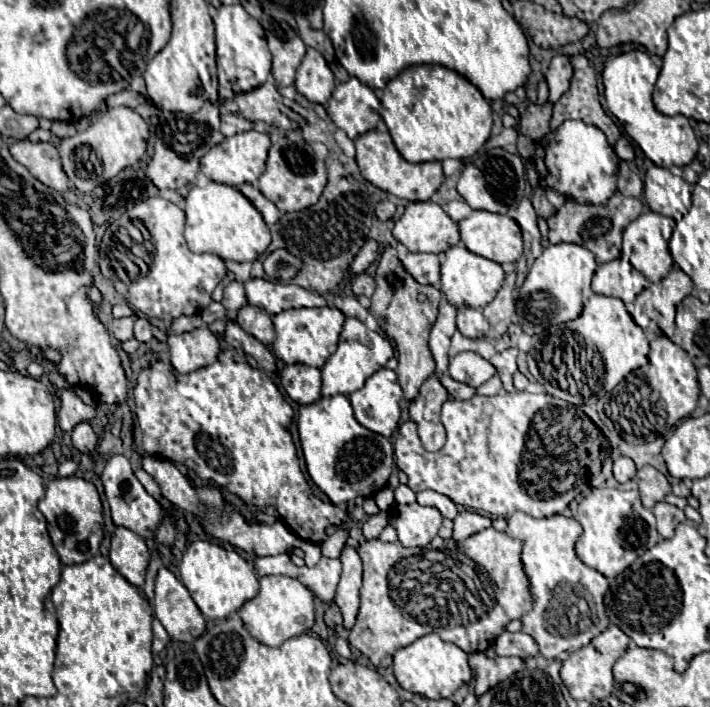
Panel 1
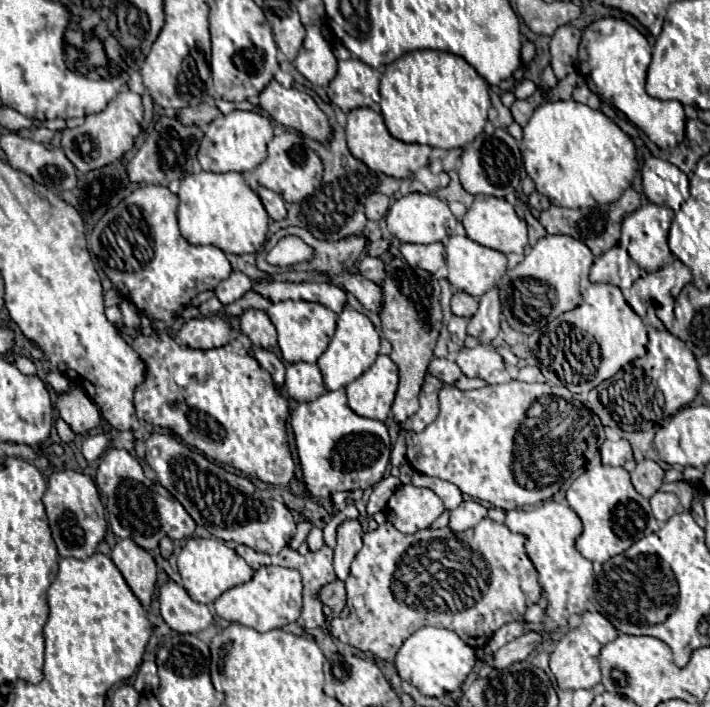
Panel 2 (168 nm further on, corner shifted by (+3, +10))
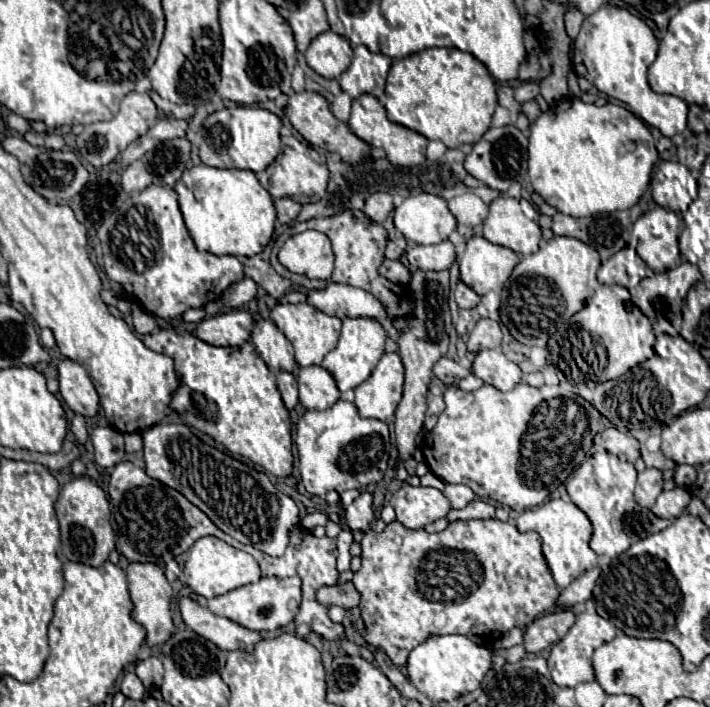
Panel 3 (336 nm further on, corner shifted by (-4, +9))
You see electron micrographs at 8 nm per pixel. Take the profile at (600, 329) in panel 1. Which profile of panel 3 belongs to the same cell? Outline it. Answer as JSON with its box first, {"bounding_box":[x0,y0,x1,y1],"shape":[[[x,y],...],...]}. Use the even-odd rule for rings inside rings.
{"bounding_box":[571,285,655,381],"shape":[[[599,285],[591,293],[589,303],[583,307],[583,311],[575,313],[571,317],[573,323],[579,323],[585,331],[589,331],[595,342],[605,345],[609,355],[609,365],[603,371],[601,381],[617,379],[625,375],[631,367],[647,361],[653,355],[655,335],[649,319],[631,303],[631,295],[621,285]]]}

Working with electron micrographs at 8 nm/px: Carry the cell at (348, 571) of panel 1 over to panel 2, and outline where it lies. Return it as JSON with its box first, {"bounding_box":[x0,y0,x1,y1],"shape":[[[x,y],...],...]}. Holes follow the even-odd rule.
{"bounding_box":[334,520,362,580],"shape":[[[344,520],[338,526],[338,544],[334,548],[334,570],[338,580],[346,580],[350,564],[362,546],[362,524],[358,520]]]}

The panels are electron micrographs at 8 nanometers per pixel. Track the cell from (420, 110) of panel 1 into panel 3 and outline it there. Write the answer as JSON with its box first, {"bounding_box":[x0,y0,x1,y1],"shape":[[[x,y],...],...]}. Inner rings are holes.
{"bounding_box":[384,47,497,149],"shape":[[[431,47],[393,61],[386,79],[384,107],[393,123],[417,131],[429,141],[439,139],[453,149],[463,143],[477,143],[491,127],[497,87],[487,67],[471,53]]]}

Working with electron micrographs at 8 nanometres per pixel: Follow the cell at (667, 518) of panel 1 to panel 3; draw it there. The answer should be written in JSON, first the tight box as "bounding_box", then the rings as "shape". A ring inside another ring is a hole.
{"bounding_box":[653,487,691,519],"shape":[[[675,487],[673,491],[663,491],[657,497],[657,503],[653,505],[653,513],[661,519],[675,519],[685,513],[689,501],[691,501],[691,493],[683,487]]]}

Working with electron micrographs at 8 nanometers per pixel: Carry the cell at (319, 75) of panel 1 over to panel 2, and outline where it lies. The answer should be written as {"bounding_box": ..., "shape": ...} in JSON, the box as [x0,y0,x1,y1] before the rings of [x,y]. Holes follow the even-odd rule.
{"bounding_box":[294,26,338,88],"shape":[[[318,26],[306,28],[306,38],[304,38],[304,44],[302,44],[296,60],[294,60],[294,66],[312,84],[318,84],[324,88],[336,76],[338,60],[332,52],[330,44],[324,40]]]}

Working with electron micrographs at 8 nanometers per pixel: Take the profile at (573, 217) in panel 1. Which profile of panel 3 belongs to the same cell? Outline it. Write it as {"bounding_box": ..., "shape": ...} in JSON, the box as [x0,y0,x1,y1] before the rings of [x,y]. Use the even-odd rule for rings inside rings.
{"bounding_box":[553,211,633,261],"shape":[[[613,211],[593,217],[571,217],[557,213],[553,217],[553,233],[575,237],[589,247],[595,247],[601,255],[601,261],[607,261],[611,255],[621,251],[627,245],[629,231],[633,227],[633,211]]]}

